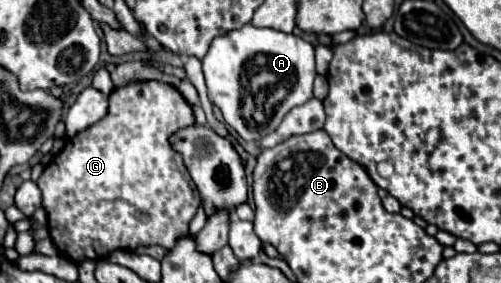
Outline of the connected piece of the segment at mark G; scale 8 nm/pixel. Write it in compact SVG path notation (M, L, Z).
M135 81L109 95L109 113L73 139L65 141L63 151L43 169L37 185L43 193L47 227L51 241L61 257L81 263L85 259L105 259L117 249L135 251L137 247L161 245L173 249L179 237L187 235L189 221L195 217L201 199L181 161L169 145L171 133L193 125L191 105L179 91L163 81Z

